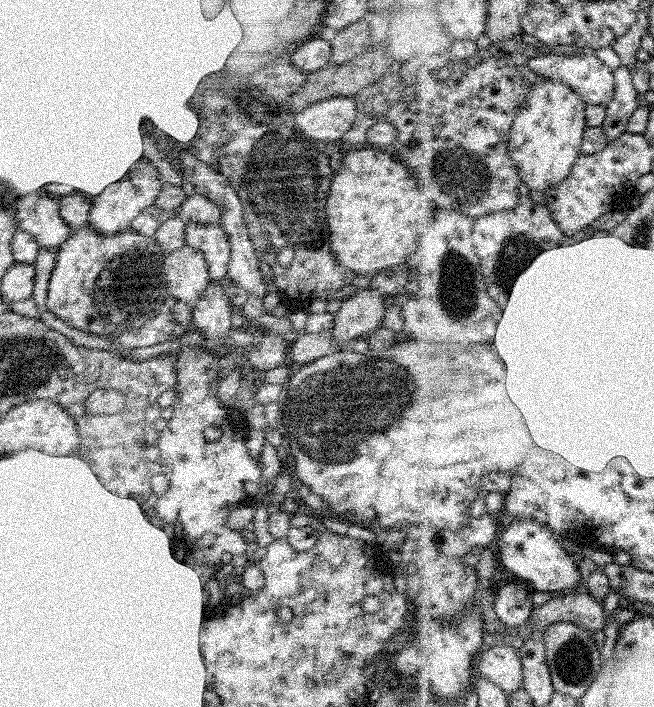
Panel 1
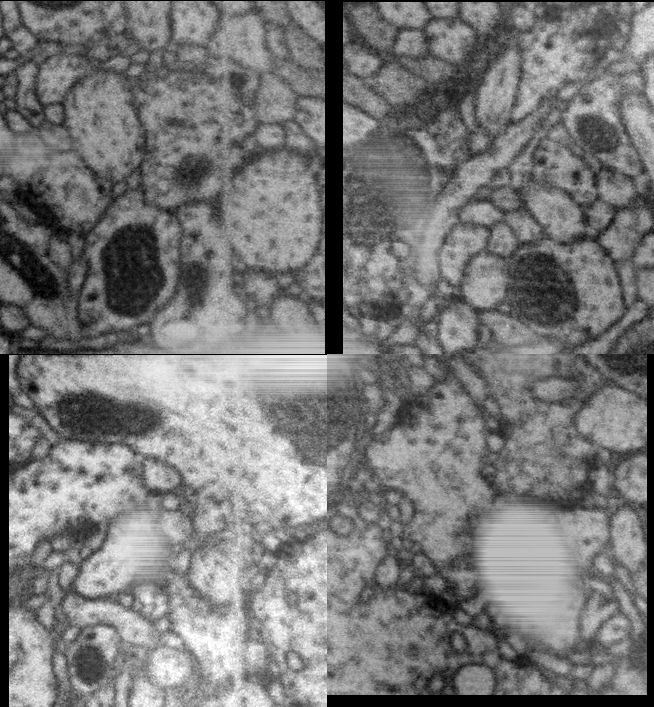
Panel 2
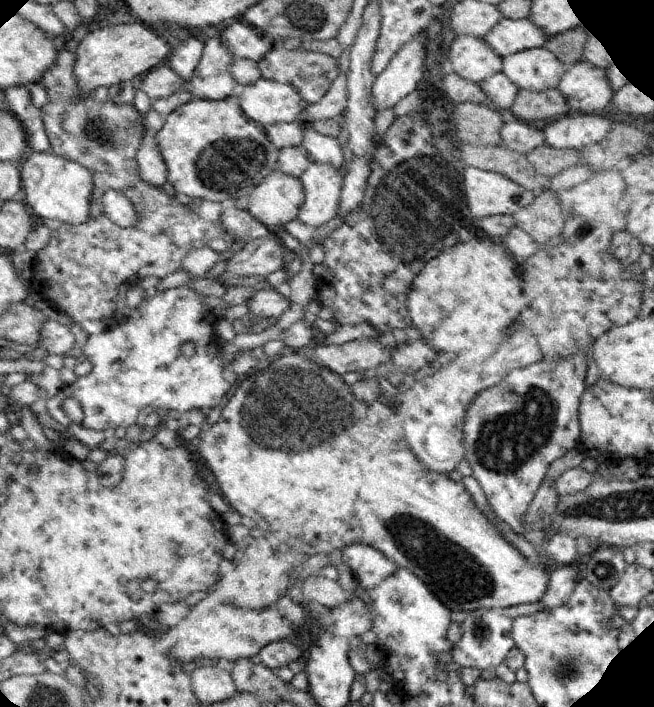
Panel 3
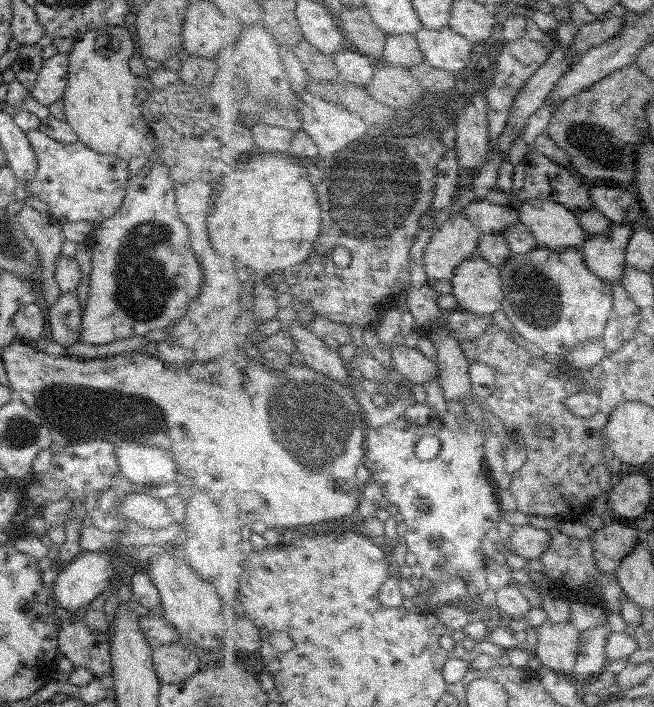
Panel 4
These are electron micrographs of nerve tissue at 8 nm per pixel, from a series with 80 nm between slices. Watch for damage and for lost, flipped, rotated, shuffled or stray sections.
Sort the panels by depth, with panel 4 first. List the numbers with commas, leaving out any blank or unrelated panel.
4, 3, 2, 1

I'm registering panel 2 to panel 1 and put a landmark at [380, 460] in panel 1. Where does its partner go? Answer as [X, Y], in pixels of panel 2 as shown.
[282, 461]

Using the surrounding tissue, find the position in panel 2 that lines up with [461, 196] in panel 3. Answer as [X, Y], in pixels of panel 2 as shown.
[363, 149]

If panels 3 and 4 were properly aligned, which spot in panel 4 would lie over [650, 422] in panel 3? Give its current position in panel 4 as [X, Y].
[53, 167]

